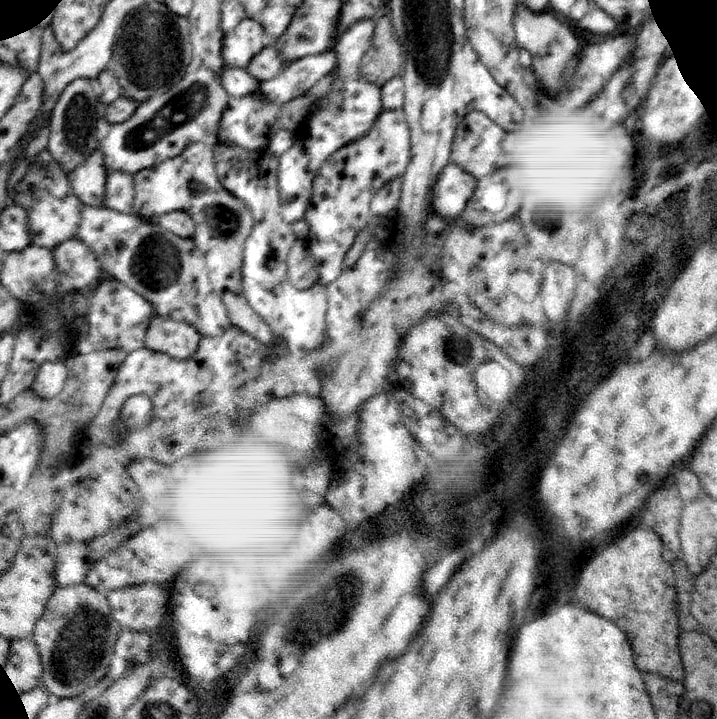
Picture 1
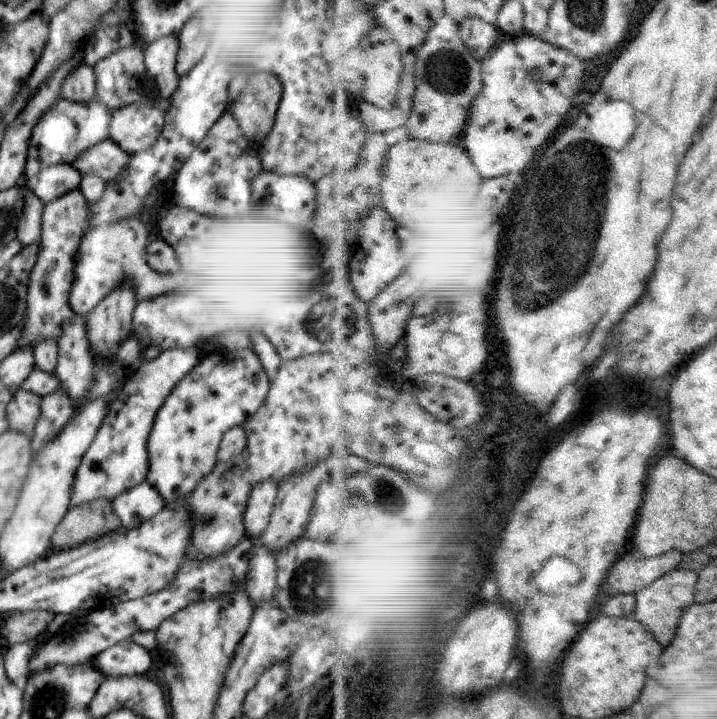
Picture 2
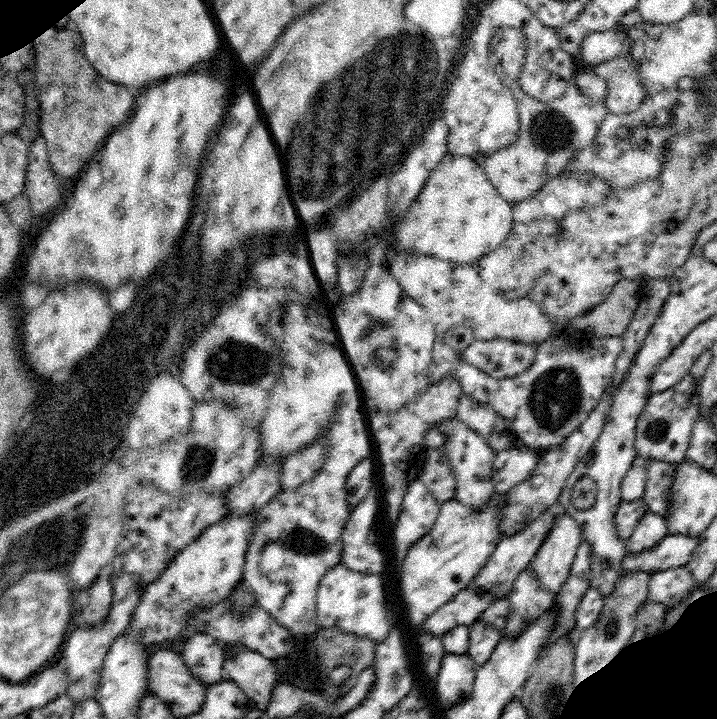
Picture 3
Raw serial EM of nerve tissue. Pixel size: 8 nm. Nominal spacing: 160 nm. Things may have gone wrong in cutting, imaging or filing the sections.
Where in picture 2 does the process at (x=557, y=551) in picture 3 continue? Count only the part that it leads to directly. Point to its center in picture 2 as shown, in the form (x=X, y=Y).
(x=115, y=253)

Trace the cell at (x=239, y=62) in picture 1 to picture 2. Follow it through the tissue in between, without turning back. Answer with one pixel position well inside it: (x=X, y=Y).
(x=23, y=414)

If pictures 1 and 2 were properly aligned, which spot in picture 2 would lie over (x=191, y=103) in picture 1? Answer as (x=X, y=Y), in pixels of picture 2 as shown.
(x=55, y=321)

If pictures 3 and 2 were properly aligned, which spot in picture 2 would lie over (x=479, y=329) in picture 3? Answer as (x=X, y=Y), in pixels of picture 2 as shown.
(x=304, y=227)

